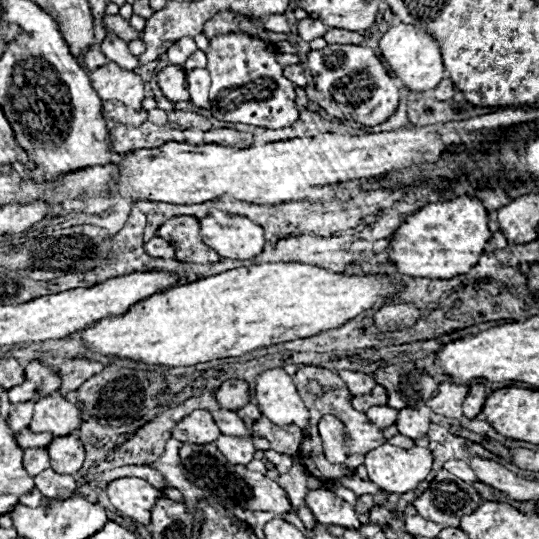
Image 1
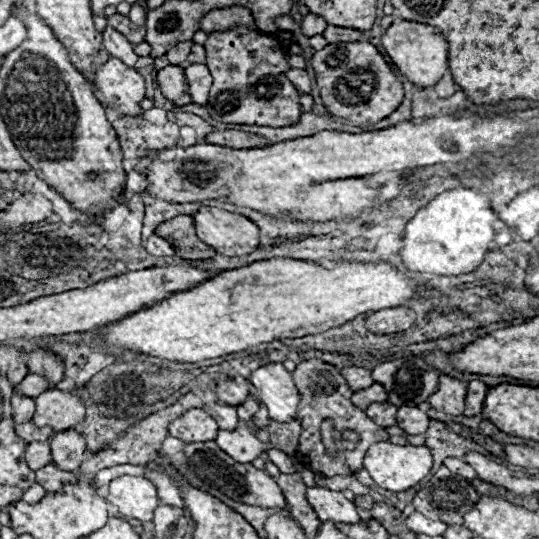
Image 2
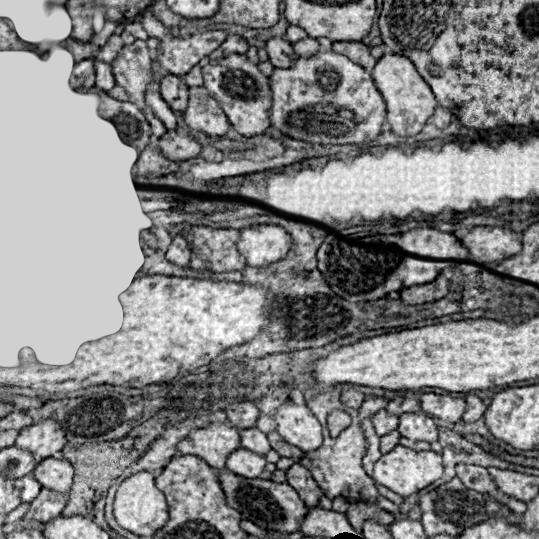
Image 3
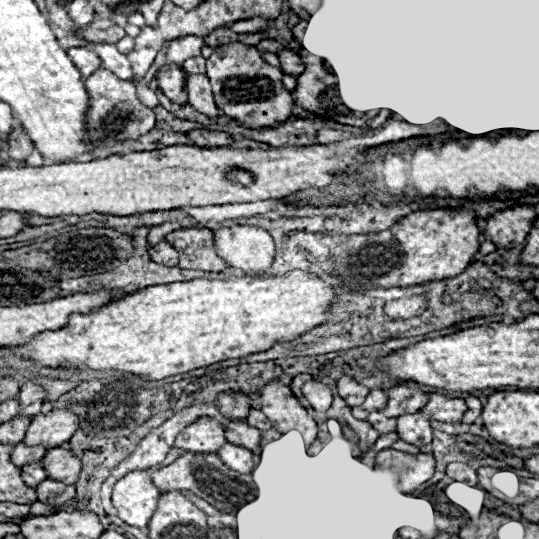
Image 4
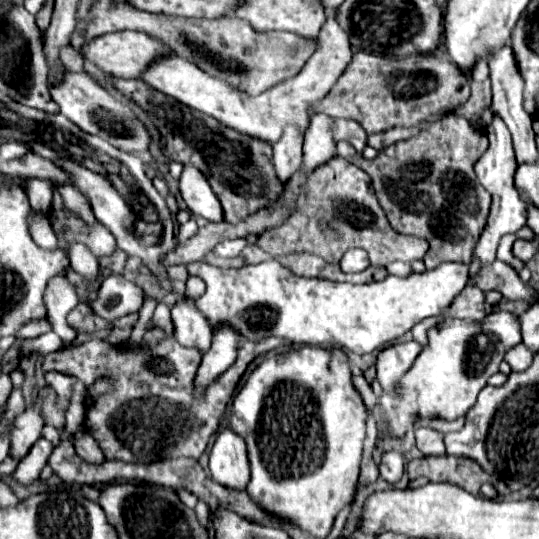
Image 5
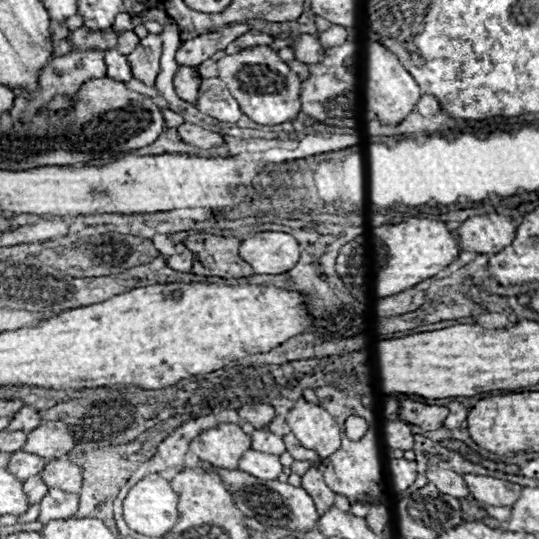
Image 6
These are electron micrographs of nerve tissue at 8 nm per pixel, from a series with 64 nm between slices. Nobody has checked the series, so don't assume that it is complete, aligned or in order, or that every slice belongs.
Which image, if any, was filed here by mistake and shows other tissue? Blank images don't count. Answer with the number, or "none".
5

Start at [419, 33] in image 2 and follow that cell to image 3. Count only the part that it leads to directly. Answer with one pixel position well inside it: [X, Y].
[411, 105]

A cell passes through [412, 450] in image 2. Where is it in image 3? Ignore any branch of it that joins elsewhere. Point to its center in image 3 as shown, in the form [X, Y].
[405, 472]

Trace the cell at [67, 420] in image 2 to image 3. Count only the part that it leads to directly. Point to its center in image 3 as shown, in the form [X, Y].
[45, 439]

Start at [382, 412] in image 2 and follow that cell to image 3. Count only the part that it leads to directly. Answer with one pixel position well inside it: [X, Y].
[383, 423]

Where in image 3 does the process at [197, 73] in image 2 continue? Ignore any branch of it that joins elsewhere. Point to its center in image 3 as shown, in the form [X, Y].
[203, 113]

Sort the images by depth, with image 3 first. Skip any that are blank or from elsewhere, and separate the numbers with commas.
3, 6, 4, 1, 2

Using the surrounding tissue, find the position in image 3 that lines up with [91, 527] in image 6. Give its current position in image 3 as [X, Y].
[85, 520]

